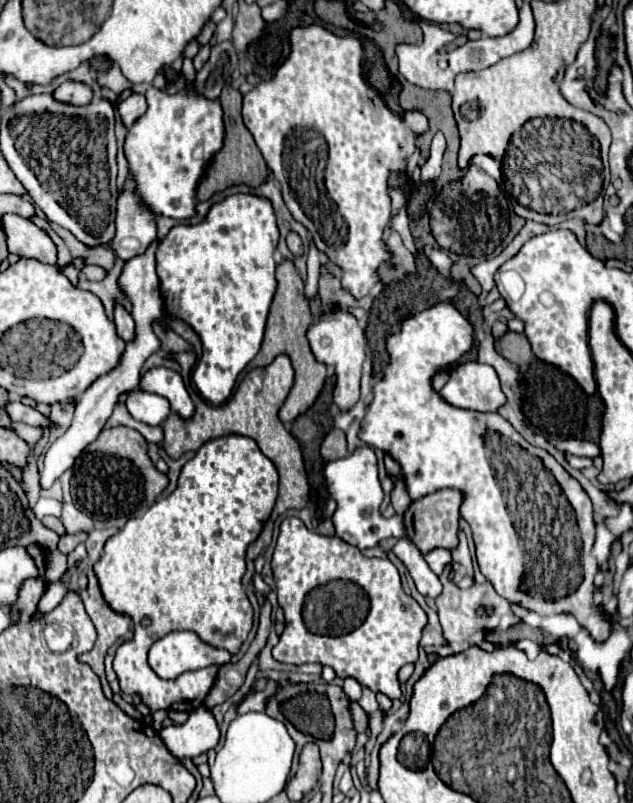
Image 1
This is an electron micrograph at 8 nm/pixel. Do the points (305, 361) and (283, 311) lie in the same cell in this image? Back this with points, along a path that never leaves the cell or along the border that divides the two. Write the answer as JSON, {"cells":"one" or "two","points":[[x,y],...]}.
{"cells":"one","points":[[291,337]]}

